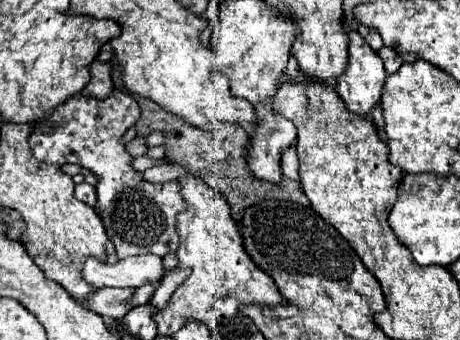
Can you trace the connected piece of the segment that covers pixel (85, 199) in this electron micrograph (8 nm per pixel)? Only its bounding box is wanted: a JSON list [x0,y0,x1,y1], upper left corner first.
[74,183,96,207]

